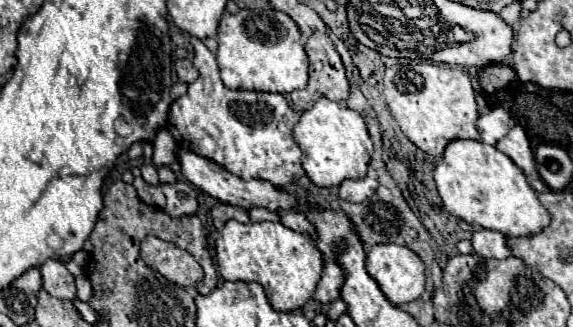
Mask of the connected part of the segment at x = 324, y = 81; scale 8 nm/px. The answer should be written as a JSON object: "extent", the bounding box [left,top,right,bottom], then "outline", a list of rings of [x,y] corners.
{"extent":[291,31,349,111],"outline":[[[315,31],[305,43],[305,51],[309,57],[309,83],[305,89],[291,93],[295,109],[307,111],[317,103],[319,97],[345,101],[349,97],[349,83],[341,57],[331,39],[325,33]]]}

